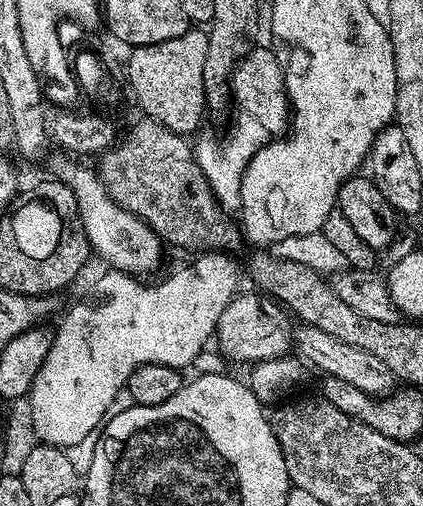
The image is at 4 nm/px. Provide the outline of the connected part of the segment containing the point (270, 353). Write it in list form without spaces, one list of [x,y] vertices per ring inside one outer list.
[[[241,292],[233,297],[226,311],[222,311],[222,319],[218,319],[218,327],[214,334],[215,340],[220,340],[221,351],[236,361],[257,363],[285,356],[294,341],[294,329],[288,326],[289,314],[282,311],[275,300],[259,292],[251,292]]]

